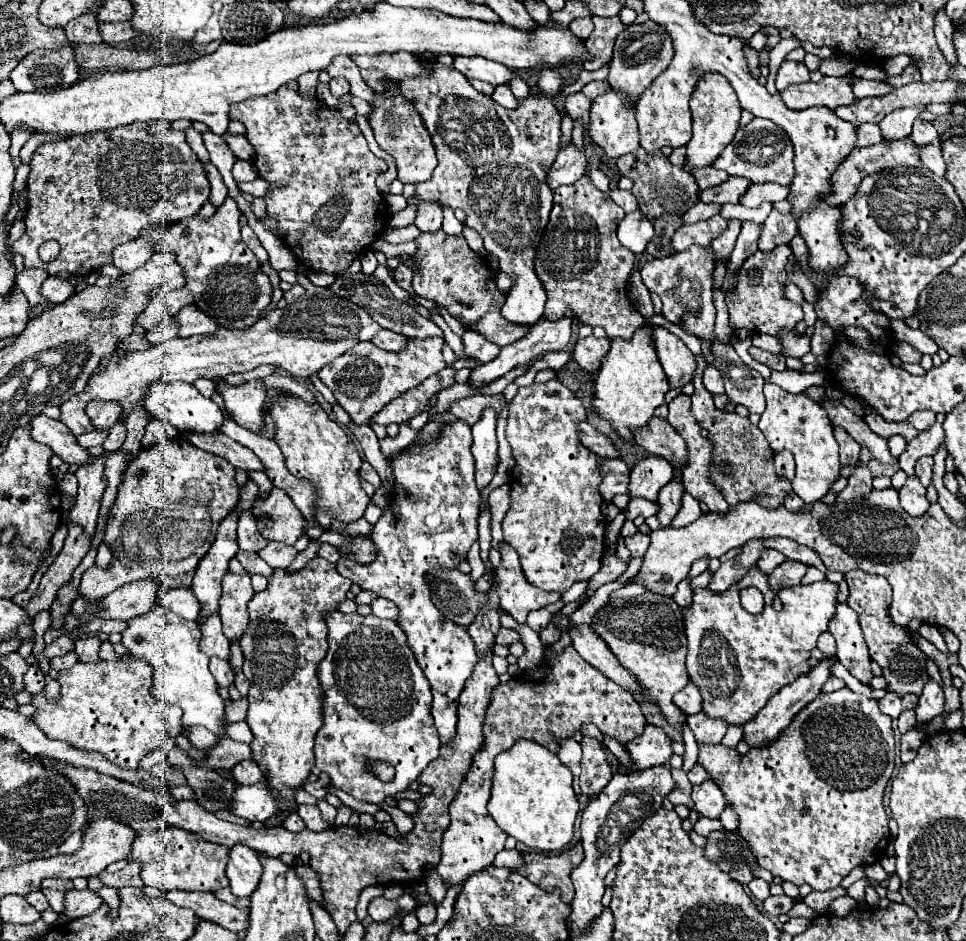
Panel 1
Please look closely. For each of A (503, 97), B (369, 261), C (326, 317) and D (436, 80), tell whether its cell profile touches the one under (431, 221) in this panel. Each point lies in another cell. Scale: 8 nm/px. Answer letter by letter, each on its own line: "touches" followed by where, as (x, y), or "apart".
A: apart
B: apart
C: apart
D: touches (431, 201)

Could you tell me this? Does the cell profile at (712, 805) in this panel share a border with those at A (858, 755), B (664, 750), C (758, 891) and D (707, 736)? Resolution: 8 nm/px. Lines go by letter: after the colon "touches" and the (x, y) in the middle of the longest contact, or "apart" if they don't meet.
A: touches (720, 789)
B: apart
C: apart
D: apart

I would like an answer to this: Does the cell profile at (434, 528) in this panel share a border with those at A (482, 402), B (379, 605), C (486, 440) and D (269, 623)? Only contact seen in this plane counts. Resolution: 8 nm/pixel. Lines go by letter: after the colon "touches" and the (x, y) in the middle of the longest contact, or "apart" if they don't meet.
A: touches (464, 422)
B: touches (393, 602)
C: touches (473, 459)
D: touches (343, 575)

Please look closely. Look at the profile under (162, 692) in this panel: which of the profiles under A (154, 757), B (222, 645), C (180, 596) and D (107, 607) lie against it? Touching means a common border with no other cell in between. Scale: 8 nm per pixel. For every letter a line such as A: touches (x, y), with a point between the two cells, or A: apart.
A: apart
B: touches (199, 642)
C: touches (176, 612)
D: touches (143, 613)

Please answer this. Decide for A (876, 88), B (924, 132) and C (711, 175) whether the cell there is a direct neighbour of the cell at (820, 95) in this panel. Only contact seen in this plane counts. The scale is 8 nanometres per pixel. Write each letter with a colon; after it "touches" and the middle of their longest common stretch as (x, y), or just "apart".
A: touches (852, 89)
B: apart
C: apart

